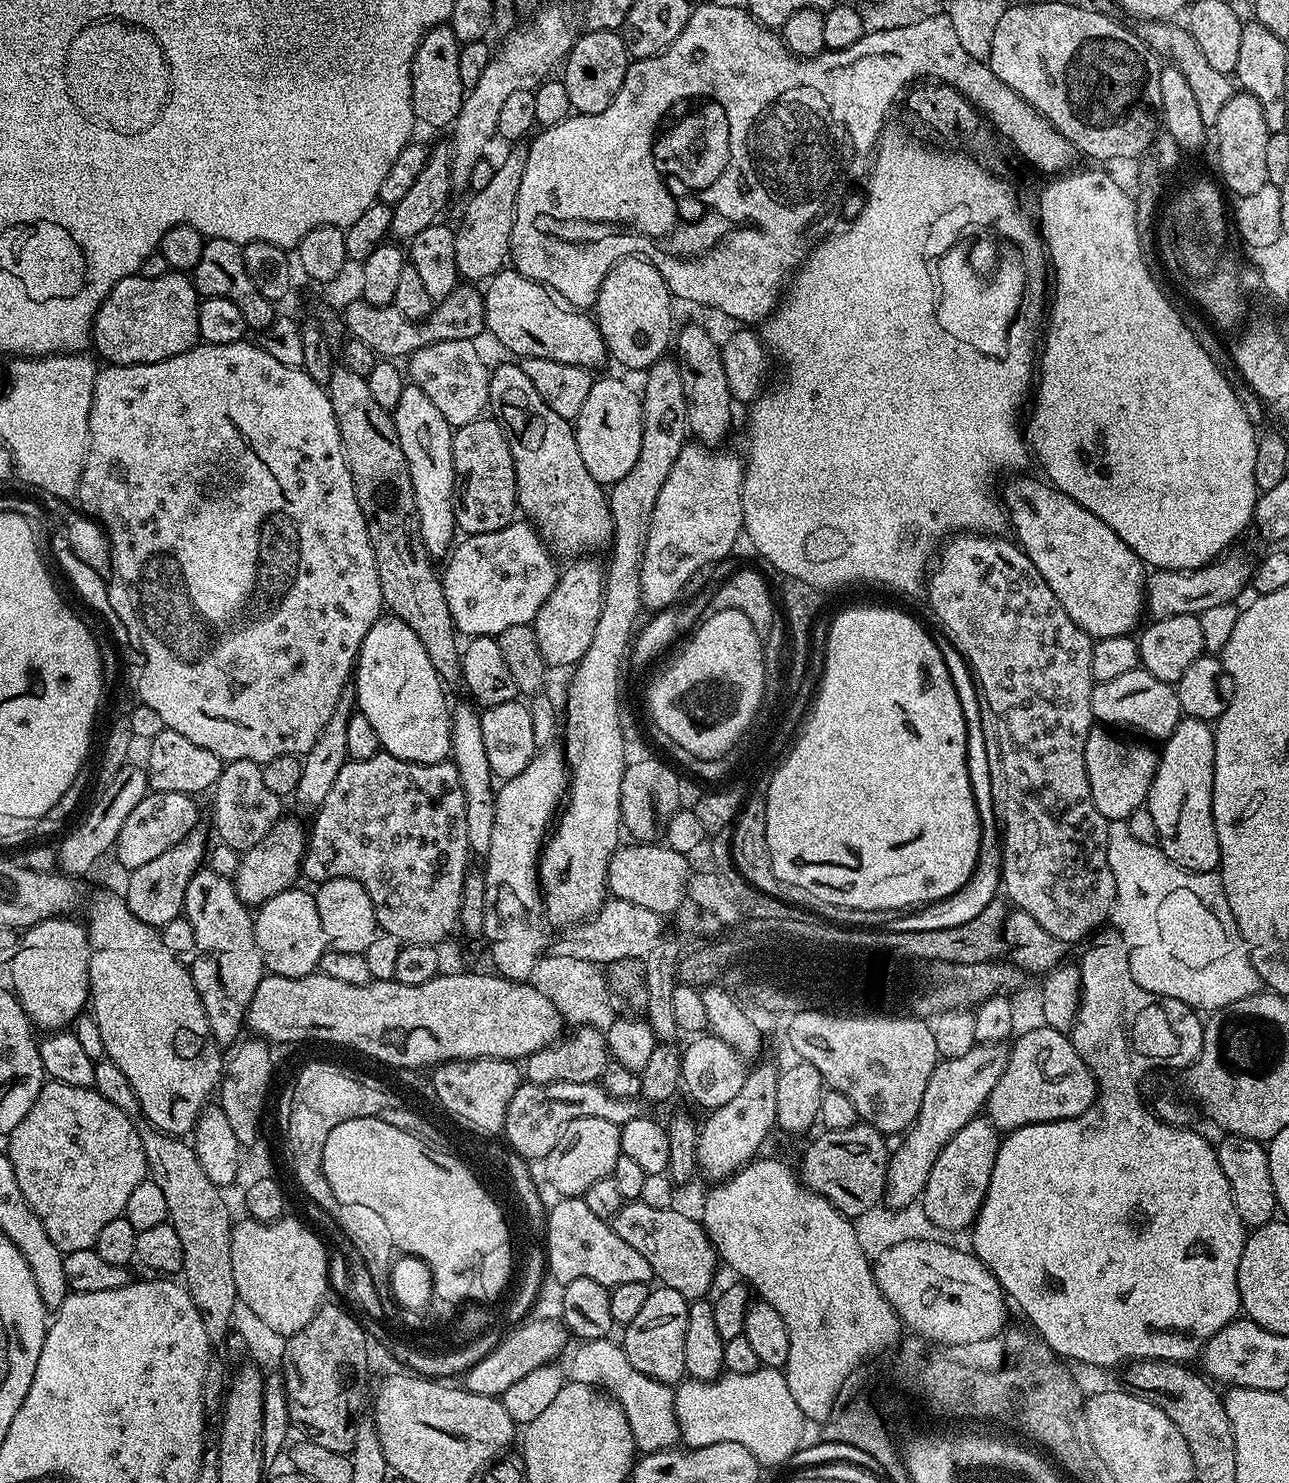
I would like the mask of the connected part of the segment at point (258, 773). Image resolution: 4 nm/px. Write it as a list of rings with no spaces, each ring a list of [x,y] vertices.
[[[229,760],[220,772],[212,796],[212,824],[216,827],[219,843],[241,854],[262,840],[281,819],[280,796],[268,785],[265,769],[249,760]]]

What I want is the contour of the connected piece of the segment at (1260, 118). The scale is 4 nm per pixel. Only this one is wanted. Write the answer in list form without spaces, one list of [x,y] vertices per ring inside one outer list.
[[[1243,90],[1233,94],[1230,102],[1222,106],[1214,132],[1216,160],[1220,163],[1219,179],[1229,193],[1233,192],[1233,197],[1255,194],[1259,188],[1269,183],[1266,178],[1266,142],[1270,133],[1266,126],[1266,114],[1262,114],[1262,106],[1258,106],[1258,98]]]

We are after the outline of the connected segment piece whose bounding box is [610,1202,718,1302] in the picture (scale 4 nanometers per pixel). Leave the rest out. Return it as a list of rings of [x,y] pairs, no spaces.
[[[626,1202],[610,1223],[618,1238],[634,1246],[634,1250],[638,1250],[638,1254],[650,1262],[653,1277],[663,1287],[678,1290],[678,1294],[691,1302],[709,1295],[716,1264],[718,1268],[718,1257],[703,1223],[697,1217],[695,1220],[684,1212],[676,1211],[675,1207],[655,1208],[639,1202]]]

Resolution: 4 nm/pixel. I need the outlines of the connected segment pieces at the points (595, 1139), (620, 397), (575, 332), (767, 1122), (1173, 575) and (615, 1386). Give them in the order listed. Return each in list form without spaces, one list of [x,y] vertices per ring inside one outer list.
[[[578,1118],[562,1129],[554,1150],[542,1161],[542,1172],[564,1198],[580,1198],[598,1178],[612,1174],[621,1155],[620,1125],[606,1122],[606,1118]]]
[[[608,376],[605,380],[593,379],[590,394],[578,418],[574,421],[574,431],[578,442],[578,454],[601,486],[617,484],[626,474],[630,474],[638,462],[638,452],[642,450],[642,432],[644,430],[644,406],[642,396],[624,380],[615,380]]]
[[[505,266],[487,281],[483,289],[487,331],[516,358],[550,358],[554,362],[577,364],[596,370],[608,356],[608,347],[595,319],[587,311],[565,306],[543,284]]]
[[[760,1064],[756,1069],[749,1071],[742,1082],[742,1090],[738,1090],[735,1098],[730,1098],[726,1106],[718,1106],[707,1113],[708,1116],[698,1128],[698,1146],[696,1147],[696,1167],[699,1175],[705,1176],[708,1182],[723,1182],[733,1172],[740,1171],[745,1164],[757,1159],[764,1139],[776,1128],[776,1115],[778,1114],[778,1068],[772,1064]]]
[[[1217,559],[1215,562],[1204,565],[1203,568],[1186,570],[1170,570],[1157,568],[1147,573],[1144,582],[1144,607],[1152,620],[1174,618],[1178,614],[1199,614],[1210,606],[1219,606],[1228,601],[1235,601],[1236,595],[1248,582],[1236,576],[1236,564],[1232,560]]]
[[[605,1338],[577,1343],[577,1348],[566,1363],[567,1379],[574,1383],[590,1384],[611,1396],[624,1412],[630,1433],[633,1434],[633,1442],[641,1453],[665,1452],[668,1448],[677,1447],[681,1438],[673,1385],[658,1382],[642,1374],[642,1370],[634,1370],[623,1347],[614,1341],[615,1339]]]

